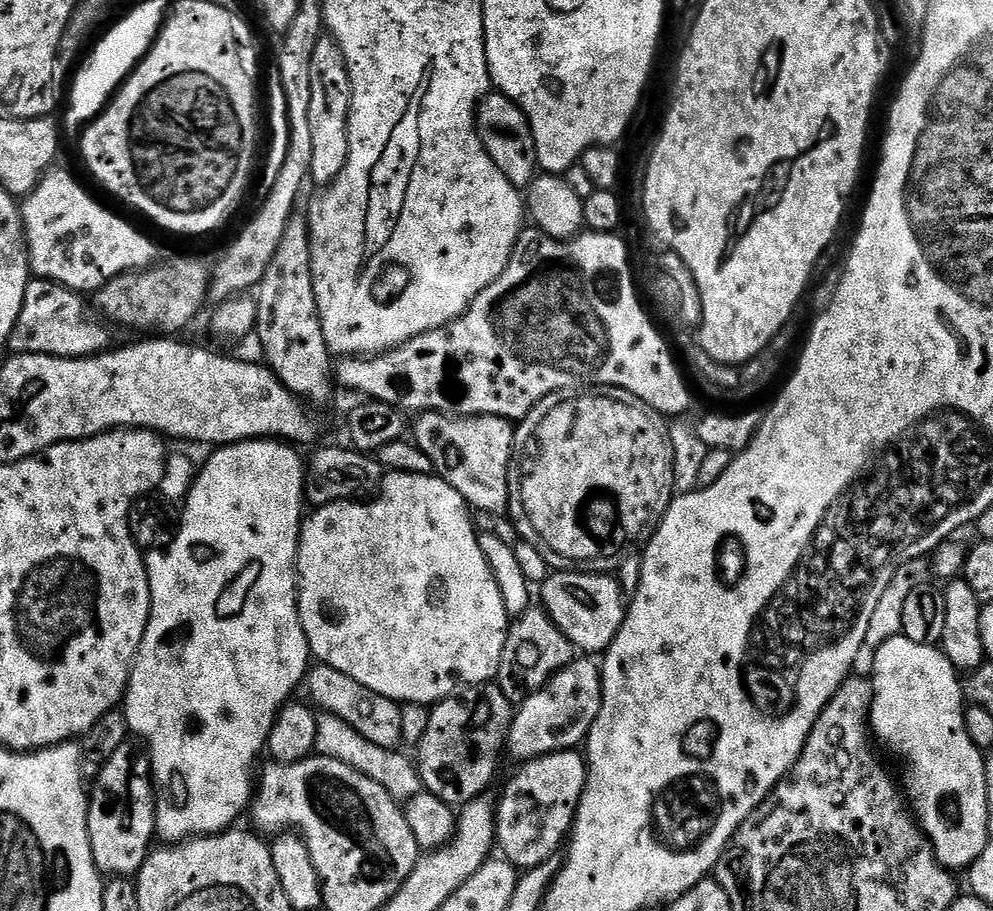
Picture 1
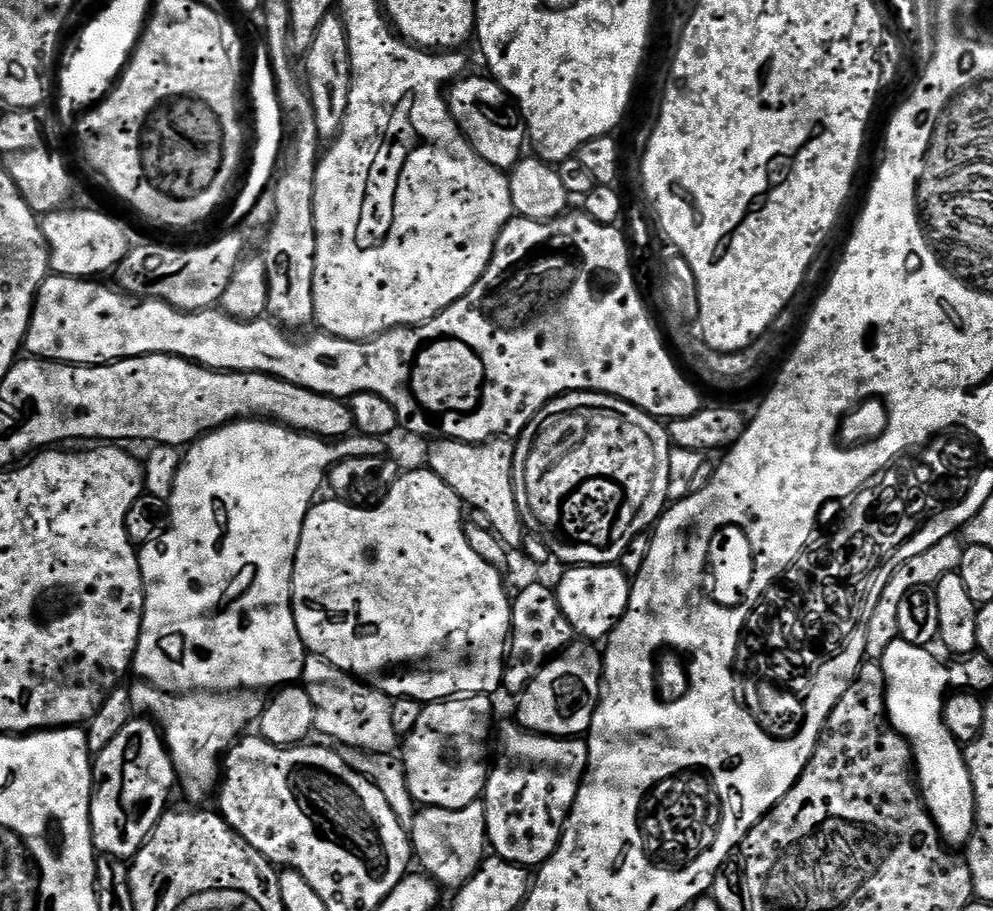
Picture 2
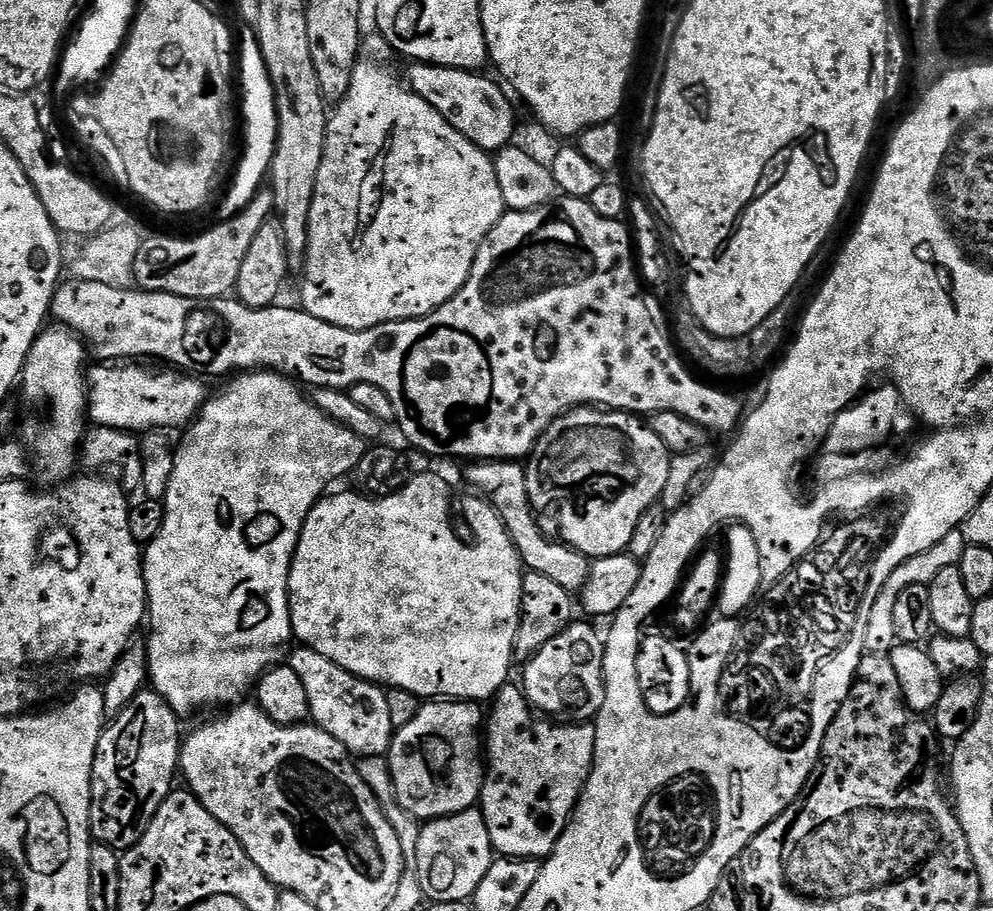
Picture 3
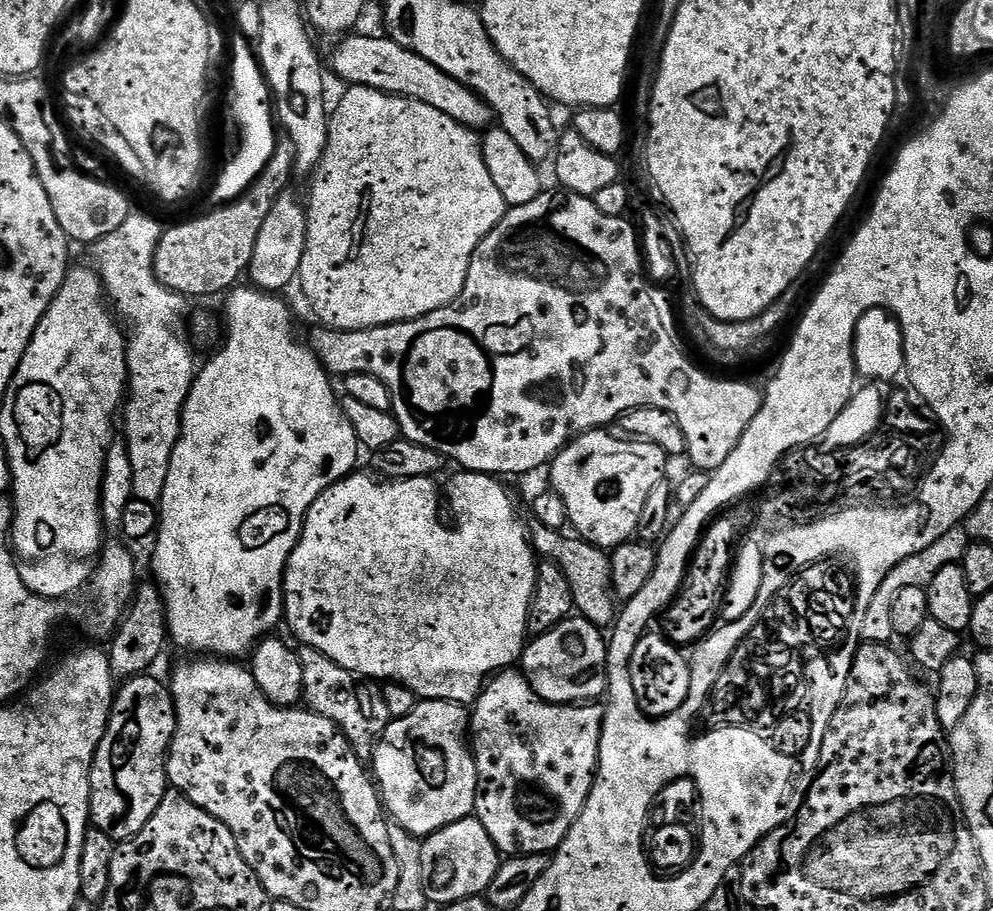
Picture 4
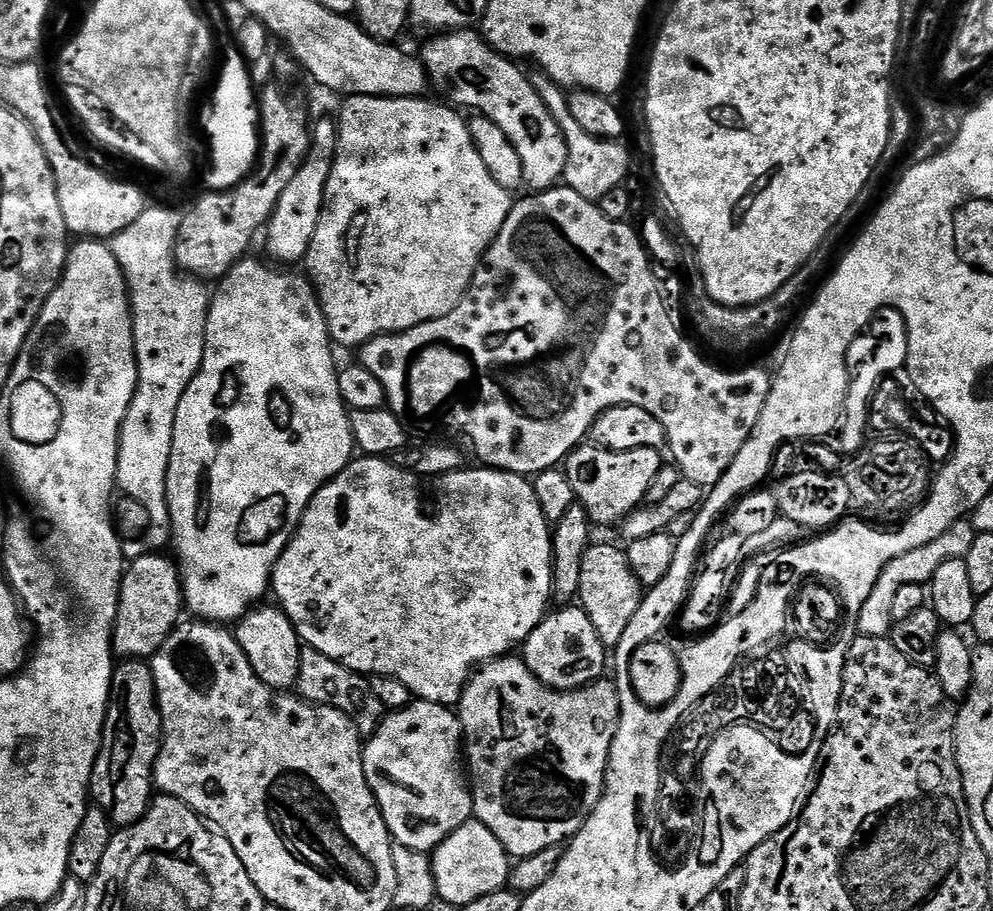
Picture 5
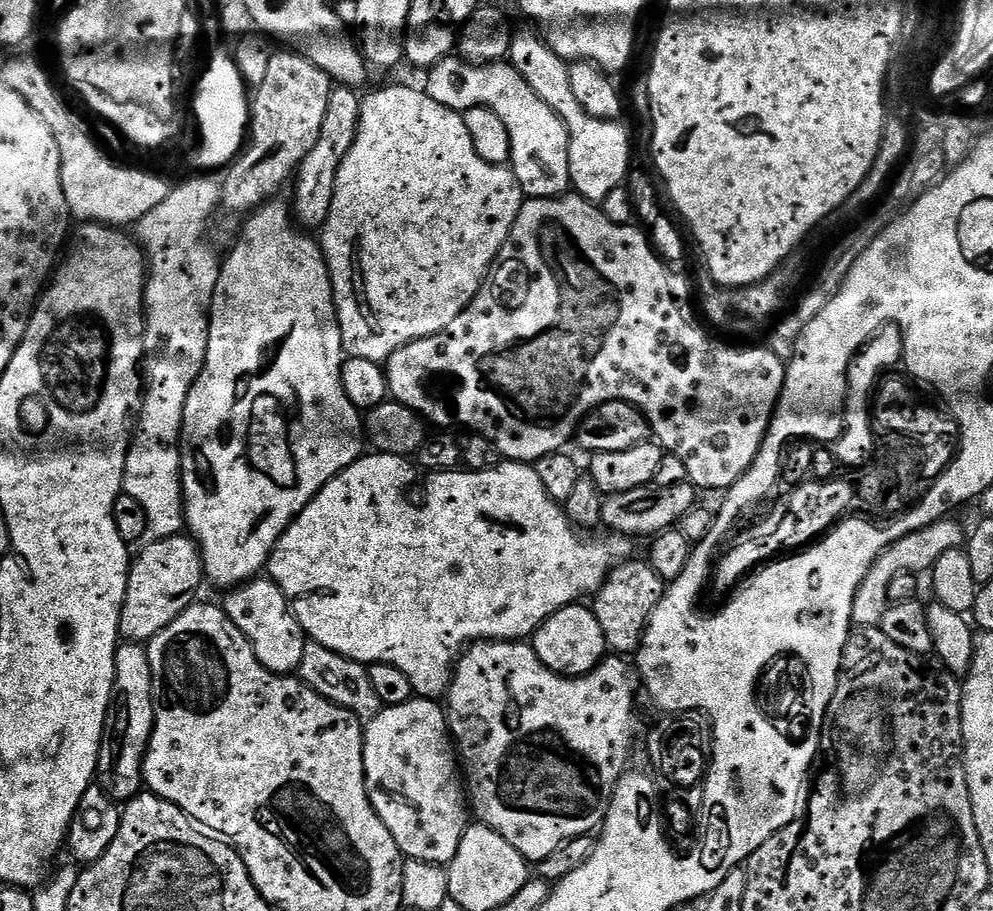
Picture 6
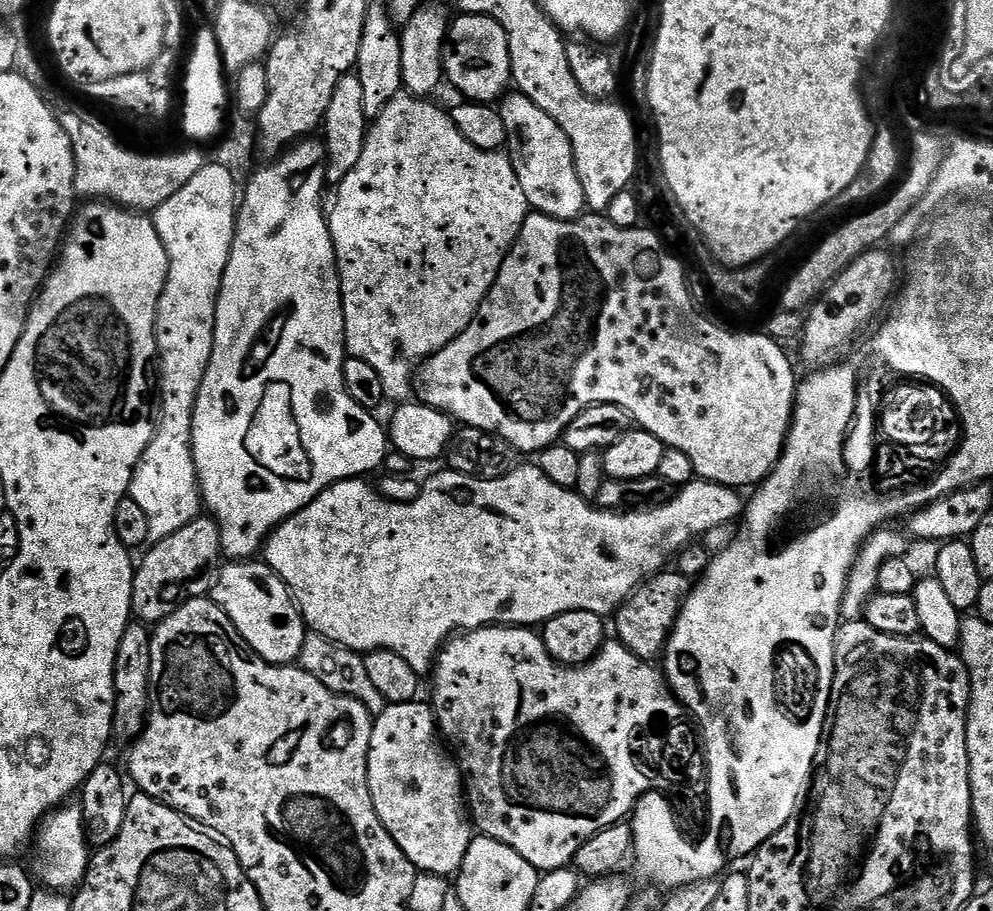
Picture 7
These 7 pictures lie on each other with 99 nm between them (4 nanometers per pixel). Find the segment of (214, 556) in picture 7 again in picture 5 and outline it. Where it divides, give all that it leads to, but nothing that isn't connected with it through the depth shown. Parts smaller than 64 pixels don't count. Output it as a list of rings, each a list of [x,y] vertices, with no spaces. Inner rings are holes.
[[[151,552],[148,556],[137,556],[125,567],[120,580],[120,601],[116,611],[116,621],[112,627],[112,651],[121,661],[147,661],[166,642],[166,638],[181,623],[180,611],[185,611],[184,583],[180,581],[180,569],[171,555]]]

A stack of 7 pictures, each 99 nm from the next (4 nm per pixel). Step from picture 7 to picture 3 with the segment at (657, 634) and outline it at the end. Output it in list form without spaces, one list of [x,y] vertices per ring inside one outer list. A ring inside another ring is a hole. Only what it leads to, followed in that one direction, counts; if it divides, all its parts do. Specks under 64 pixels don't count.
[[[486,460],[467,465],[468,480],[475,491],[492,504],[507,532],[507,539],[516,547],[520,563],[529,572],[546,574],[546,578],[558,582],[568,592],[579,593],[590,575],[590,560],[567,543],[546,538],[536,524],[531,501],[528,500],[526,480],[528,472],[523,463],[515,460]]]

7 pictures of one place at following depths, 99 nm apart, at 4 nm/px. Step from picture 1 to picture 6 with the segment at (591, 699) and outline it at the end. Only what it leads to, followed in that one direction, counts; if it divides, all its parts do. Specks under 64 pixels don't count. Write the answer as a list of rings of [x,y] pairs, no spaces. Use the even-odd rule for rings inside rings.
[[[583,603],[569,604],[567,608],[558,610],[549,620],[545,620],[530,637],[532,648],[538,654],[540,661],[550,670],[554,670],[560,676],[584,676],[593,672],[600,661],[605,659],[606,645],[602,626],[598,626],[598,618],[591,607],[583,608]]]

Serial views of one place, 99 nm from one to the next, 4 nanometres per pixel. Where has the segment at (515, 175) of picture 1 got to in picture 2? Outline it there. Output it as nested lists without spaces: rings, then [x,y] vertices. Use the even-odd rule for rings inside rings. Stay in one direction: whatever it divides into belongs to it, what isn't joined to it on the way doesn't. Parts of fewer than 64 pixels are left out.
[[[465,75],[447,89],[448,109],[460,131],[468,137],[472,148],[490,166],[511,170],[525,155],[524,144],[529,143],[528,128],[515,100],[499,82],[484,76]]]

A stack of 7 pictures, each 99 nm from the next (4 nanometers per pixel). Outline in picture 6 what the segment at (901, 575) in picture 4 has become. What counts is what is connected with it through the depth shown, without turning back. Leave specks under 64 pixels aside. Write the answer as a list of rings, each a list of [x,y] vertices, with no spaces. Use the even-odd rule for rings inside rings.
[[[945,518],[926,526],[917,532],[911,532],[902,537],[882,553],[870,566],[870,570],[864,575],[862,586],[858,586],[858,594],[854,594],[854,606],[852,607],[852,623],[856,628],[874,628],[879,625],[880,615],[888,609],[890,603],[888,590],[890,582],[899,575],[908,573],[927,573],[946,554],[946,550],[964,548],[966,544],[966,528],[963,528],[953,518]]]

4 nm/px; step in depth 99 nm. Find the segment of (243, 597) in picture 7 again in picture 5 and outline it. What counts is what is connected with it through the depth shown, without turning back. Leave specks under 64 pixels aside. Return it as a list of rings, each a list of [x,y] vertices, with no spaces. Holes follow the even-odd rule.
[[[253,607],[252,611],[235,625],[234,635],[242,646],[250,666],[254,666],[254,674],[258,674],[258,678],[262,678],[262,682],[266,682],[266,686],[270,689],[288,690],[295,685],[300,673],[302,641],[283,608],[264,607]]]

